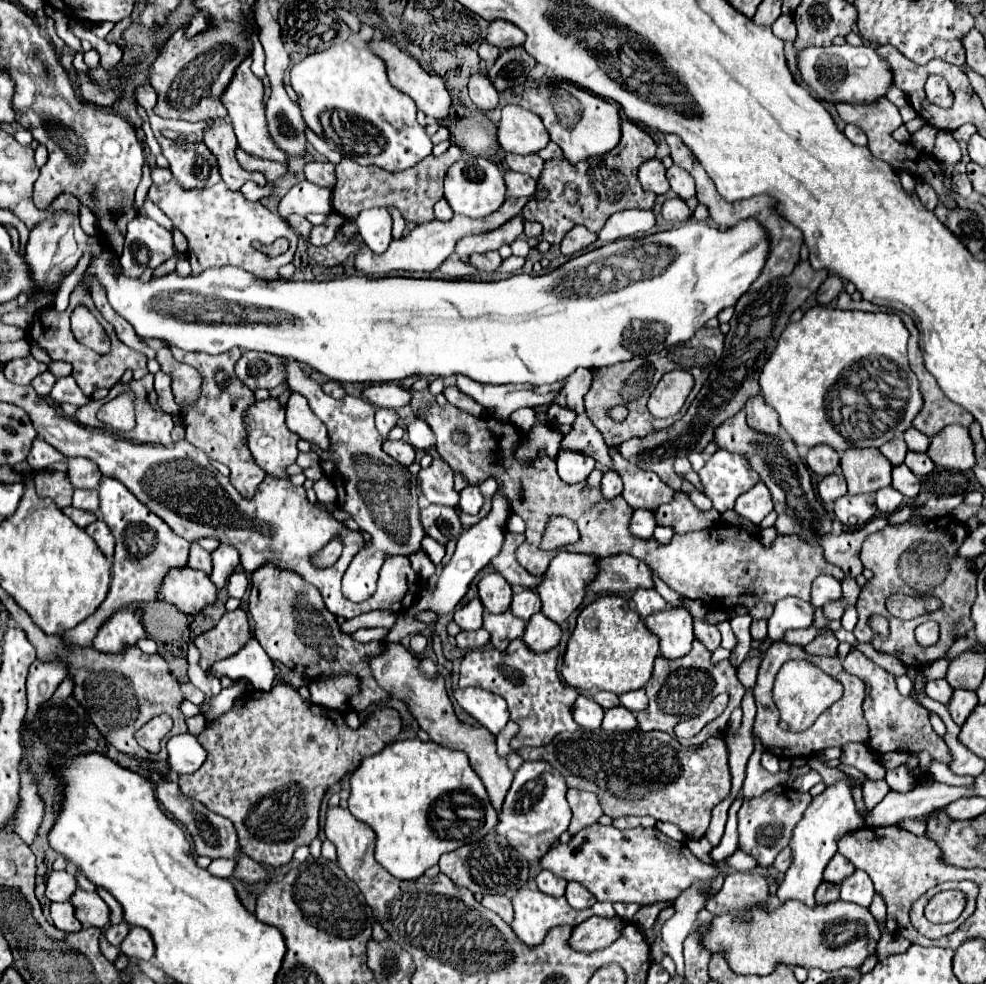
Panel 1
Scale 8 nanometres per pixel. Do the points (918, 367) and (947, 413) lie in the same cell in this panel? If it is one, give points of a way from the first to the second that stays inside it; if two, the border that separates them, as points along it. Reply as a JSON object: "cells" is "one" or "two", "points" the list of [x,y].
{"cells":"one","points":[[932,390]]}

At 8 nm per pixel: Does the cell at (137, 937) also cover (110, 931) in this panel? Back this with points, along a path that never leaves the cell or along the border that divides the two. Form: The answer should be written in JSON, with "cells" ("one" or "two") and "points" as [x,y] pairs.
{"cells":"two","points":[[119,947],[122,944],[122,941],[126,938],[126,935],[128,935],[128,931],[130,930],[131,926]]}

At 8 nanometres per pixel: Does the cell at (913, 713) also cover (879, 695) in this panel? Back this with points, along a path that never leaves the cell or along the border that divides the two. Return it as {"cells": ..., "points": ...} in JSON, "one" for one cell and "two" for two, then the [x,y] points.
{"cells":"one","points":[[895,711]]}

